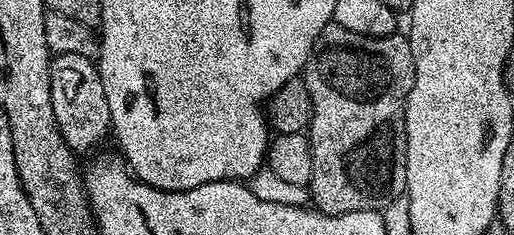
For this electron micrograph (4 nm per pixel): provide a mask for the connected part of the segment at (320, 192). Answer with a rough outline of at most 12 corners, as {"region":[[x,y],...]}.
{"region":[[323,27],[303,70],[320,213],[405,193],[404,36]]}

